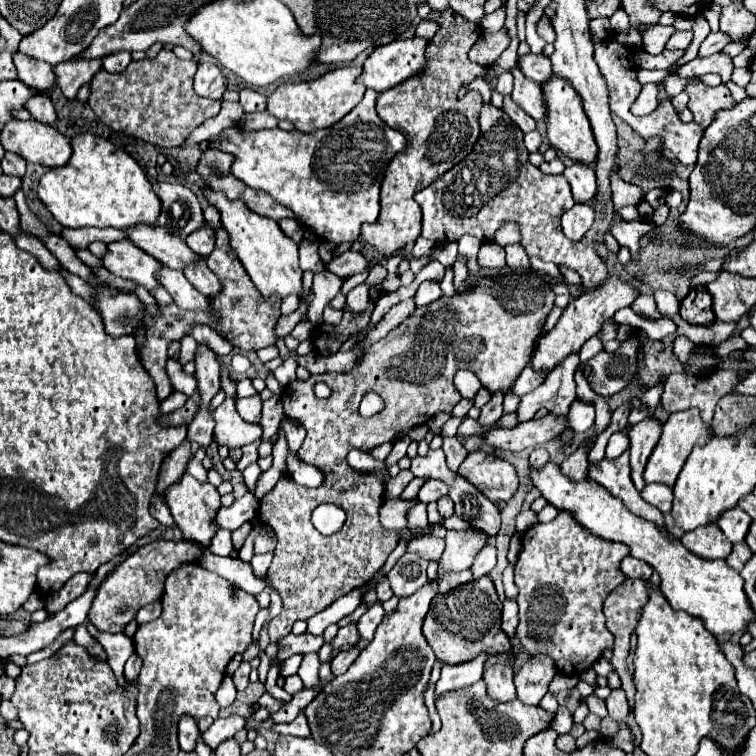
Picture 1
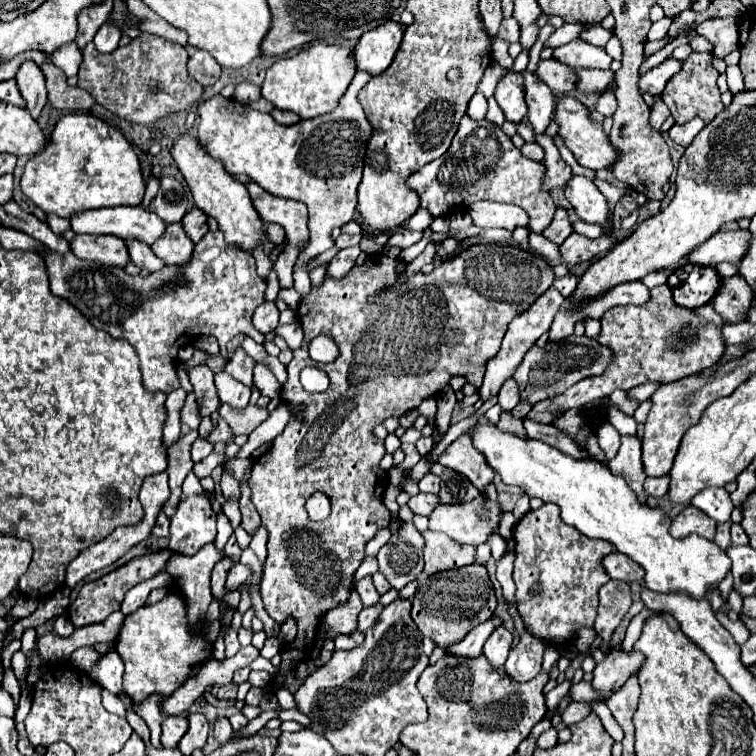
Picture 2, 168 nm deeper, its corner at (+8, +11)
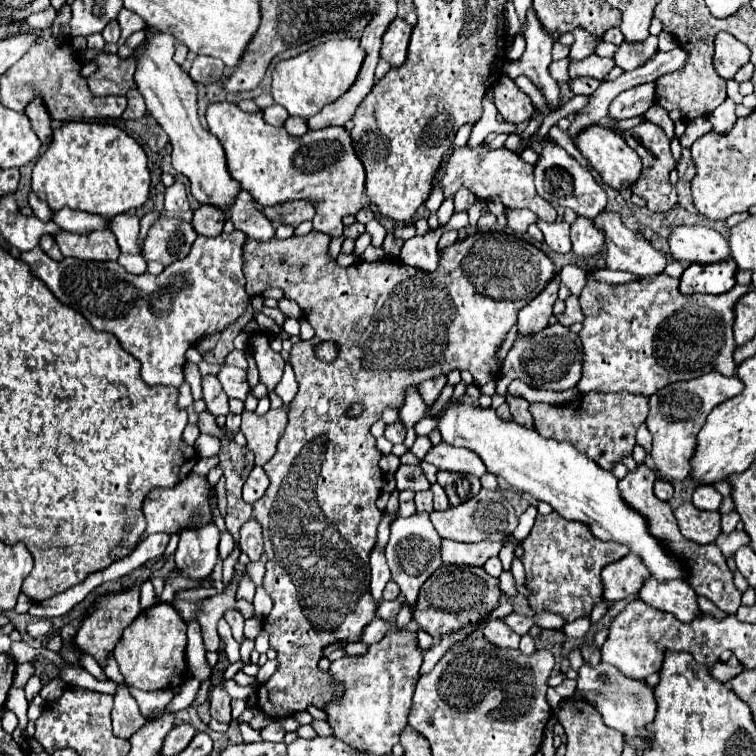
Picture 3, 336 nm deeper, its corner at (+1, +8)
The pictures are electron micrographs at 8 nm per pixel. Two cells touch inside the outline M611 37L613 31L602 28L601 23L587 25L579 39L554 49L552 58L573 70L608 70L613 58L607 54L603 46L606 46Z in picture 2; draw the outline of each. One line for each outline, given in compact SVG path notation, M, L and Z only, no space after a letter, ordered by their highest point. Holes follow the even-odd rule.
M601 23L587 25L581 32L579 40L593 44L594 46L606 46L609 38L613 37L613 31L602 28Z
M572 40L564 46L554 49L552 58L557 62L575 69L608 70L613 58L603 47L587 44L583 40Z

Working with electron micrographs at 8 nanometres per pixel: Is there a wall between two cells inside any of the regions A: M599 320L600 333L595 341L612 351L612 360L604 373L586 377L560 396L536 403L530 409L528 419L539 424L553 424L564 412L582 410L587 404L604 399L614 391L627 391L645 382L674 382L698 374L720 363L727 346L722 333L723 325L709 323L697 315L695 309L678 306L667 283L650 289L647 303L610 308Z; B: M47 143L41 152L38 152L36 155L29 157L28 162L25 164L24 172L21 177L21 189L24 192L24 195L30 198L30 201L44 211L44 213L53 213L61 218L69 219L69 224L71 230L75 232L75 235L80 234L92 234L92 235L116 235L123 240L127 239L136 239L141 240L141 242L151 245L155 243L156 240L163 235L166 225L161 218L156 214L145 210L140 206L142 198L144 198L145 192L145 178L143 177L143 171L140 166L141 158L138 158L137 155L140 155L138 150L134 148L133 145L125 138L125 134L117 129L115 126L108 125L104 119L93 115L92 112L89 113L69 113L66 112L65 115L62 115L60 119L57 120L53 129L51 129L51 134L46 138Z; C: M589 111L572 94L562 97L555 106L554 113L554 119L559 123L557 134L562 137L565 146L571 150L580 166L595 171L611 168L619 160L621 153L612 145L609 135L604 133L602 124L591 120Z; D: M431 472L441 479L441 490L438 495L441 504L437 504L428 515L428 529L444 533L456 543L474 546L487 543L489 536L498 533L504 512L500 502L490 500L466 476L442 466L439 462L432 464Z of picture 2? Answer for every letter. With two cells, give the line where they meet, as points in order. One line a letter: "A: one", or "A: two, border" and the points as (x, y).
A: one
B: two, border (139, 205), (92, 208), (76, 211), (69, 218)
C: one
D: two, border (481, 493), (462, 503), (441, 504)

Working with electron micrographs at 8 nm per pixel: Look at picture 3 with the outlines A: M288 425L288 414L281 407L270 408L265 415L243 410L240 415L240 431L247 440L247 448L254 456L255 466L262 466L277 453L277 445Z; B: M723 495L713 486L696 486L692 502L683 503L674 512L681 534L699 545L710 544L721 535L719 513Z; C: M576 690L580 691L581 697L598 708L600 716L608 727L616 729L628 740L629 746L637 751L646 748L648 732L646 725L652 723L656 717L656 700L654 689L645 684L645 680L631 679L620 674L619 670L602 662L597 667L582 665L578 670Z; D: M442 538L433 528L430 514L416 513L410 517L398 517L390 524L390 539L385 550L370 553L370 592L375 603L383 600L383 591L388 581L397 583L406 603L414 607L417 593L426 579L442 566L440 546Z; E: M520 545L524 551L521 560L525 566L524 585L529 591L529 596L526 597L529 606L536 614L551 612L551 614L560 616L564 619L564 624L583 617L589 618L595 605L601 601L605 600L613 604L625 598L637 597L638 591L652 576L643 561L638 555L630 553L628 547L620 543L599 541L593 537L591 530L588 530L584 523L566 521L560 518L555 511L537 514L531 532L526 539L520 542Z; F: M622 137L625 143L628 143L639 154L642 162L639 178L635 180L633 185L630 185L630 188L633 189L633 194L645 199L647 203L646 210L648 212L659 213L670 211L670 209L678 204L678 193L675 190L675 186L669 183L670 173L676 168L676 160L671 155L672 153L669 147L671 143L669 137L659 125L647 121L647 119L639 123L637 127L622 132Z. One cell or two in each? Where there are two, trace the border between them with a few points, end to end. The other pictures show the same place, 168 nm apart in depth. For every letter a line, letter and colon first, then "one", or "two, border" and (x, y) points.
A: one
B: two, border (692, 501), (698, 508), (716, 510), (718, 512)
C: one
D: two, border (384, 550), (385, 561), (392, 579)
E: two, border (629, 553), (607, 564), (602, 569), (602, 596), (604, 599)
F: one

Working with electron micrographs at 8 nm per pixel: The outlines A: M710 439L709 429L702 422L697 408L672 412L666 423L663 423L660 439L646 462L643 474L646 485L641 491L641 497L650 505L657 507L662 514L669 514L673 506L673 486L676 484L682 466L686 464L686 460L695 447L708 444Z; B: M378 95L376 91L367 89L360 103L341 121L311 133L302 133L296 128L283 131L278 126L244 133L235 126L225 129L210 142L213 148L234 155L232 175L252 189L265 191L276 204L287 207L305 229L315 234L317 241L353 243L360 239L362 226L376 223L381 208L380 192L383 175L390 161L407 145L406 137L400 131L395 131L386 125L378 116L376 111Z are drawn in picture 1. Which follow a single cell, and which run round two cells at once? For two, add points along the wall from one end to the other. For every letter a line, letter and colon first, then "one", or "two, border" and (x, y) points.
A: two, border (646, 484), (659, 482), (672, 487)
B: one

